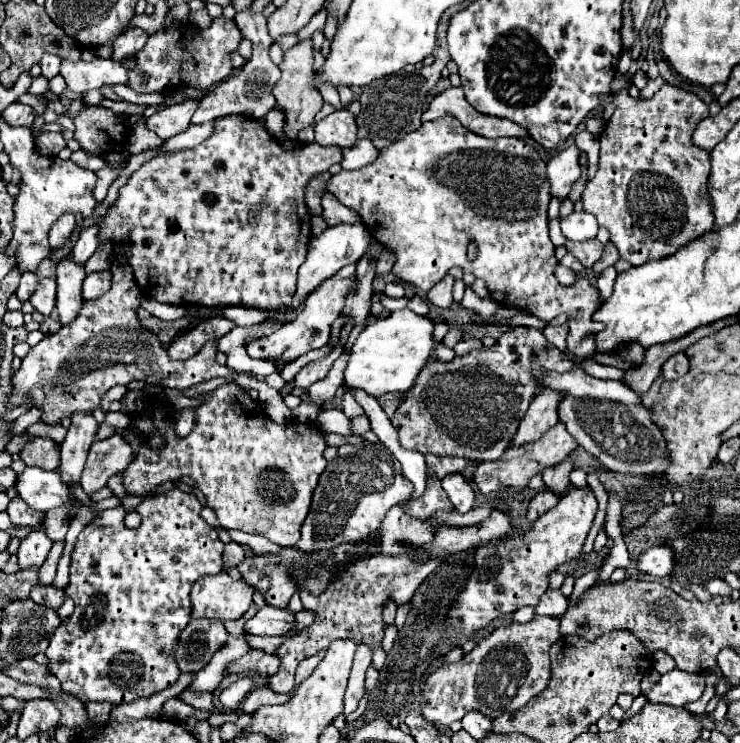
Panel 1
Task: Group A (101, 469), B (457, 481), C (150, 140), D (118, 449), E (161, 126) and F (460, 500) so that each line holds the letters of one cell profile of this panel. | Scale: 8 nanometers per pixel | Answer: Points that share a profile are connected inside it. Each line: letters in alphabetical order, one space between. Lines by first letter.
A D
B F
C
E

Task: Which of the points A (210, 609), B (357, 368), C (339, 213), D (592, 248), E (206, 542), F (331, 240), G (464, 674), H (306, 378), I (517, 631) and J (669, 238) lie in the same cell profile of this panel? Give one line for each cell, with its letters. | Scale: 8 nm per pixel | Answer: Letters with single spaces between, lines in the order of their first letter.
A
B
C
D
E
F
G I
H
J

